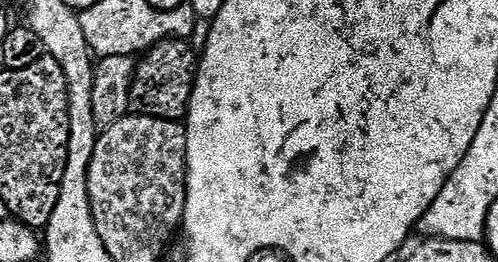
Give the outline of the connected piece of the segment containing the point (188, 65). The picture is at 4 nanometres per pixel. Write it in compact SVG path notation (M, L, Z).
M169 38L147 50L139 60L132 82L131 110L138 115L155 119L183 120L188 113L188 103L196 84L198 70L197 52L192 52L191 42Z

